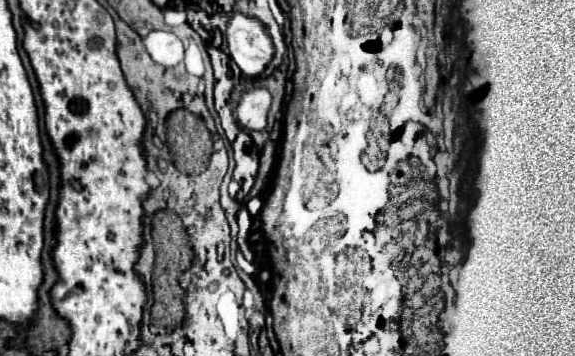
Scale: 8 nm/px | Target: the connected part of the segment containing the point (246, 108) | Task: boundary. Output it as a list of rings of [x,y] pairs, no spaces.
[[[266,89],[246,91],[242,95],[242,99],[238,103],[238,111],[236,111],[240,125],[250,131],[264,131],[270,103],[272,103],[272,99]]]

